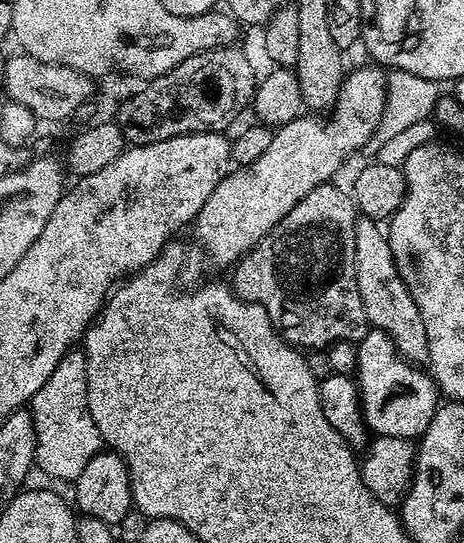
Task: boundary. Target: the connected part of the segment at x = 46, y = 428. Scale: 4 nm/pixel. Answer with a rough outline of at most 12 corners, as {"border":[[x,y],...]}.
{"border":[[71,350],[30,399],[34,458],[73,482],[102,435],[86,353]]}

